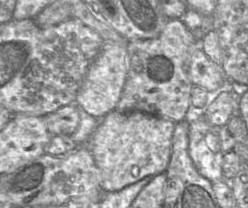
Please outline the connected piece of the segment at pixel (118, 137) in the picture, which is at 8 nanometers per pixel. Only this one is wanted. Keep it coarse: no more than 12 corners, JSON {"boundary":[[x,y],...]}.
{"boundary":[[105,115],[87,143],[101,188],[167,170],[175,122]]}

